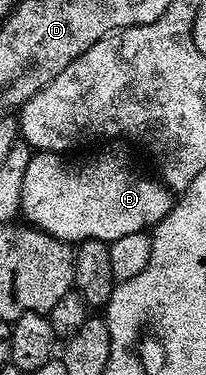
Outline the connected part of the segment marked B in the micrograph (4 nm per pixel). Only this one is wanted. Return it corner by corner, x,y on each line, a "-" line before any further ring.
34,152
27,163
27,175
23,175
21,213
34,229
41,229
61,241
80,243
99,239
114,241
123,235
135,235
152,230
173,210
175,197
160,180
144,177
131,162
117,153
101,153
97,161
69,161
60,153

